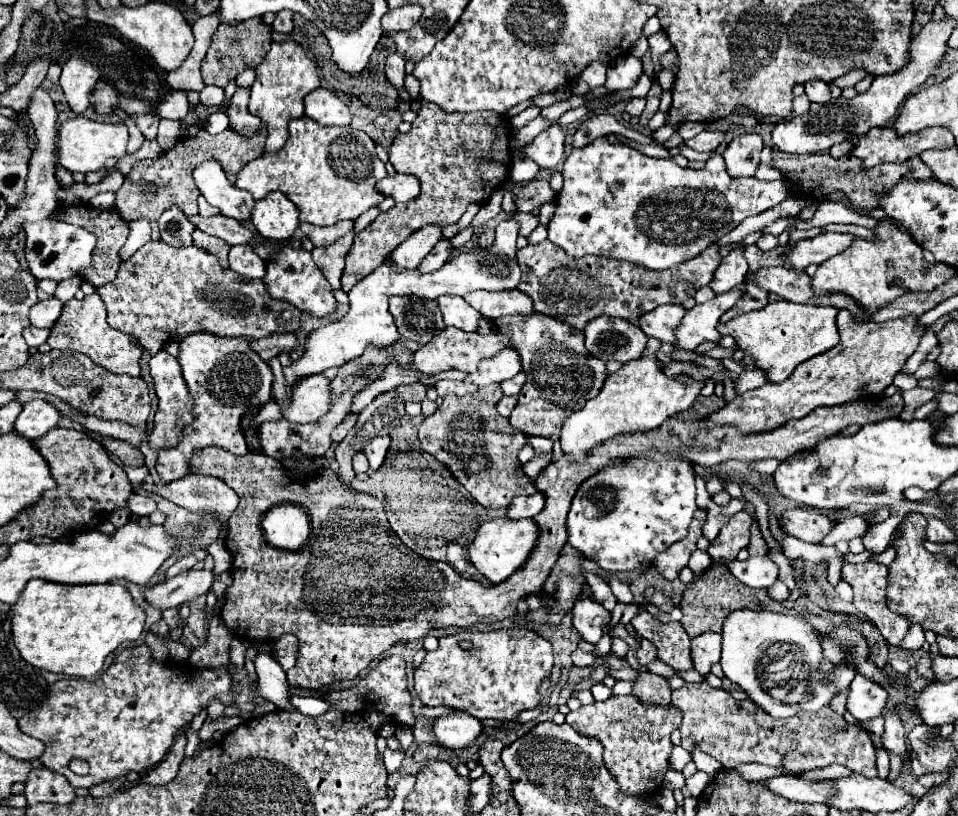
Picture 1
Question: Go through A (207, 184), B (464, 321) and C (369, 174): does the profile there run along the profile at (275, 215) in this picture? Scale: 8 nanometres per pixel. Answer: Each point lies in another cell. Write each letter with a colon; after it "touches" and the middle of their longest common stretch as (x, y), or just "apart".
A: touches (252, 208)
B: apart
C: touches (287, 198)

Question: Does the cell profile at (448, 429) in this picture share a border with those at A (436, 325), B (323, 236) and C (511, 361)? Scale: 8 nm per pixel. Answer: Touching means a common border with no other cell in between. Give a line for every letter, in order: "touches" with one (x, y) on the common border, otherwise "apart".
A: apart
B: apart
C: touches (490, 384)

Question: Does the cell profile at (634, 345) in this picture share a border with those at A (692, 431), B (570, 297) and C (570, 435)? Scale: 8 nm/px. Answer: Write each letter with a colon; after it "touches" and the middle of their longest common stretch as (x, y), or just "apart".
A: apart
B: touches (604, 315)
C: touches (633, 359)

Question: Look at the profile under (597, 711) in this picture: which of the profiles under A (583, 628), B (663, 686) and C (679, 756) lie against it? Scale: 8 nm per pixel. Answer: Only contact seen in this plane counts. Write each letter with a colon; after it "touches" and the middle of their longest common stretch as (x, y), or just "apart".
A: apart
B: touches (639, 699)
C: touches (669, 756)

